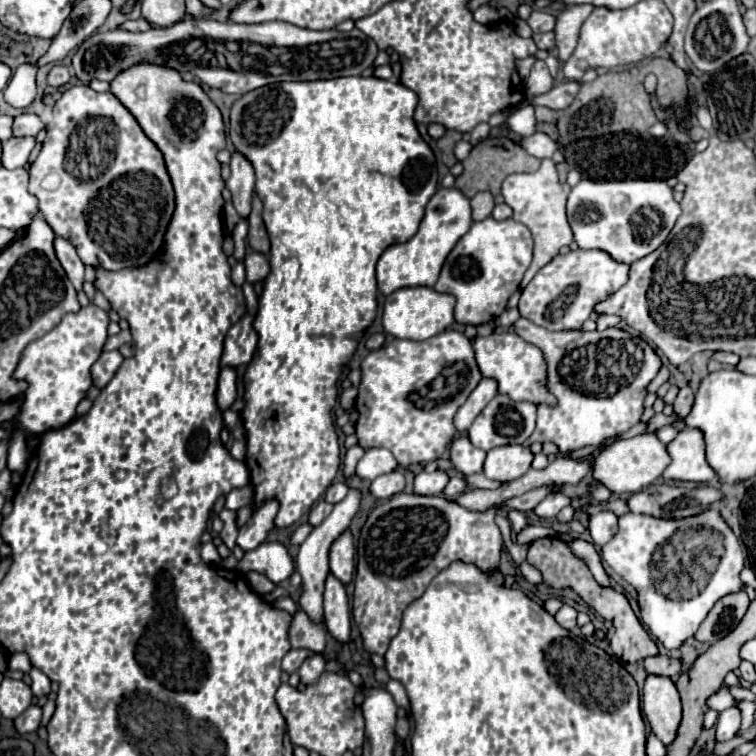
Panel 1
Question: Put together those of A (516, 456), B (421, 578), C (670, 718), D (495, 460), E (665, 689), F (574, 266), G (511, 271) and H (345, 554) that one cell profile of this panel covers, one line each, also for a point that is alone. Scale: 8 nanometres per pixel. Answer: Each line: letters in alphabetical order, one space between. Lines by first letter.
A D
B
C E
F
G
H

